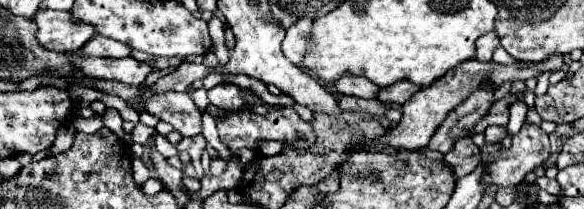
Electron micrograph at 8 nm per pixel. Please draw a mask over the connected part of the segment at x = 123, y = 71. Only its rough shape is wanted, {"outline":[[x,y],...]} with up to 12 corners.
{"outline":[[67,53],[95,79],[143,85],[155,67],[133,57],[99,59]]}

